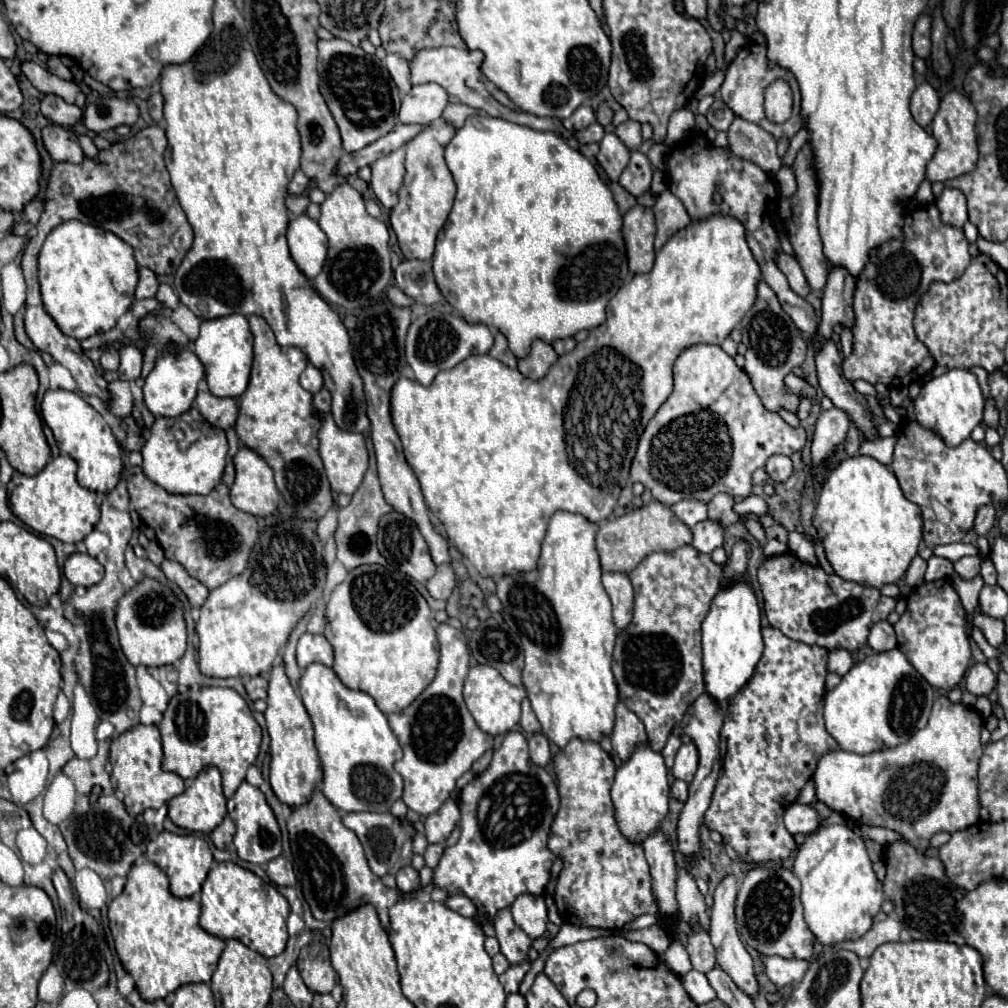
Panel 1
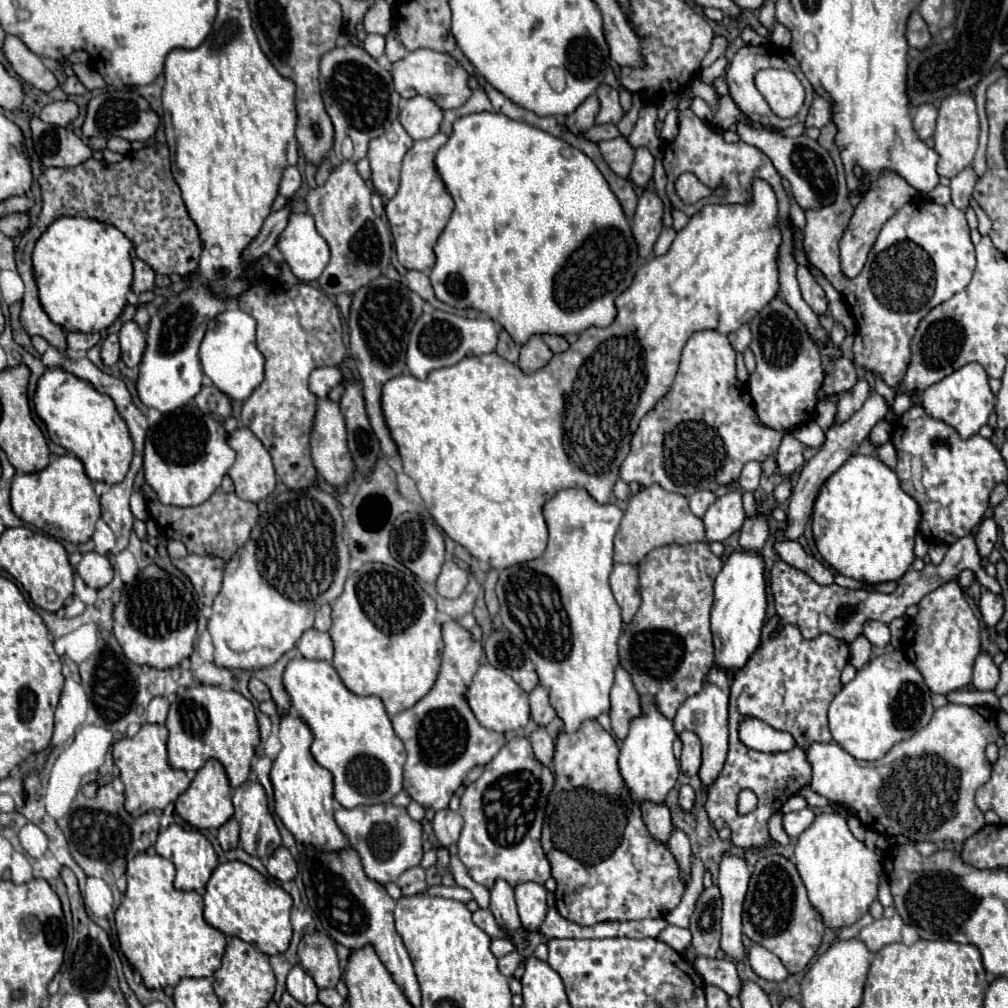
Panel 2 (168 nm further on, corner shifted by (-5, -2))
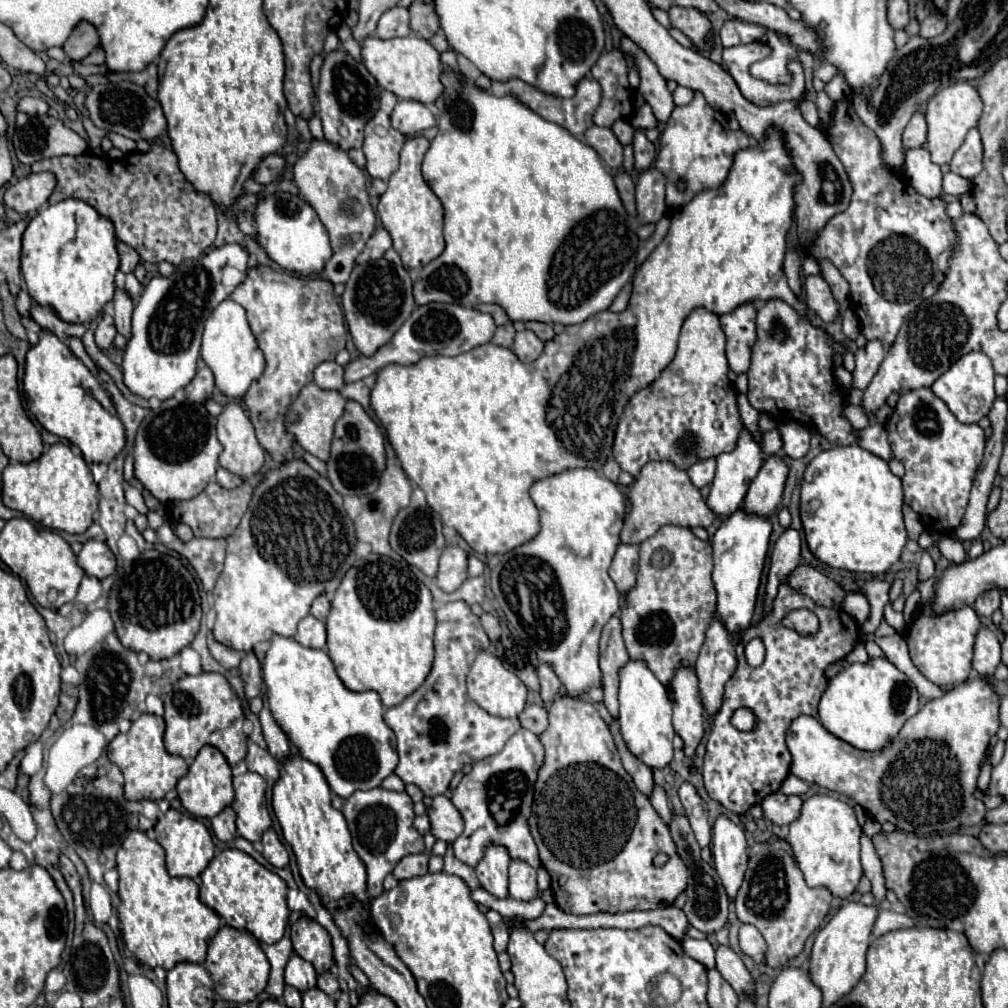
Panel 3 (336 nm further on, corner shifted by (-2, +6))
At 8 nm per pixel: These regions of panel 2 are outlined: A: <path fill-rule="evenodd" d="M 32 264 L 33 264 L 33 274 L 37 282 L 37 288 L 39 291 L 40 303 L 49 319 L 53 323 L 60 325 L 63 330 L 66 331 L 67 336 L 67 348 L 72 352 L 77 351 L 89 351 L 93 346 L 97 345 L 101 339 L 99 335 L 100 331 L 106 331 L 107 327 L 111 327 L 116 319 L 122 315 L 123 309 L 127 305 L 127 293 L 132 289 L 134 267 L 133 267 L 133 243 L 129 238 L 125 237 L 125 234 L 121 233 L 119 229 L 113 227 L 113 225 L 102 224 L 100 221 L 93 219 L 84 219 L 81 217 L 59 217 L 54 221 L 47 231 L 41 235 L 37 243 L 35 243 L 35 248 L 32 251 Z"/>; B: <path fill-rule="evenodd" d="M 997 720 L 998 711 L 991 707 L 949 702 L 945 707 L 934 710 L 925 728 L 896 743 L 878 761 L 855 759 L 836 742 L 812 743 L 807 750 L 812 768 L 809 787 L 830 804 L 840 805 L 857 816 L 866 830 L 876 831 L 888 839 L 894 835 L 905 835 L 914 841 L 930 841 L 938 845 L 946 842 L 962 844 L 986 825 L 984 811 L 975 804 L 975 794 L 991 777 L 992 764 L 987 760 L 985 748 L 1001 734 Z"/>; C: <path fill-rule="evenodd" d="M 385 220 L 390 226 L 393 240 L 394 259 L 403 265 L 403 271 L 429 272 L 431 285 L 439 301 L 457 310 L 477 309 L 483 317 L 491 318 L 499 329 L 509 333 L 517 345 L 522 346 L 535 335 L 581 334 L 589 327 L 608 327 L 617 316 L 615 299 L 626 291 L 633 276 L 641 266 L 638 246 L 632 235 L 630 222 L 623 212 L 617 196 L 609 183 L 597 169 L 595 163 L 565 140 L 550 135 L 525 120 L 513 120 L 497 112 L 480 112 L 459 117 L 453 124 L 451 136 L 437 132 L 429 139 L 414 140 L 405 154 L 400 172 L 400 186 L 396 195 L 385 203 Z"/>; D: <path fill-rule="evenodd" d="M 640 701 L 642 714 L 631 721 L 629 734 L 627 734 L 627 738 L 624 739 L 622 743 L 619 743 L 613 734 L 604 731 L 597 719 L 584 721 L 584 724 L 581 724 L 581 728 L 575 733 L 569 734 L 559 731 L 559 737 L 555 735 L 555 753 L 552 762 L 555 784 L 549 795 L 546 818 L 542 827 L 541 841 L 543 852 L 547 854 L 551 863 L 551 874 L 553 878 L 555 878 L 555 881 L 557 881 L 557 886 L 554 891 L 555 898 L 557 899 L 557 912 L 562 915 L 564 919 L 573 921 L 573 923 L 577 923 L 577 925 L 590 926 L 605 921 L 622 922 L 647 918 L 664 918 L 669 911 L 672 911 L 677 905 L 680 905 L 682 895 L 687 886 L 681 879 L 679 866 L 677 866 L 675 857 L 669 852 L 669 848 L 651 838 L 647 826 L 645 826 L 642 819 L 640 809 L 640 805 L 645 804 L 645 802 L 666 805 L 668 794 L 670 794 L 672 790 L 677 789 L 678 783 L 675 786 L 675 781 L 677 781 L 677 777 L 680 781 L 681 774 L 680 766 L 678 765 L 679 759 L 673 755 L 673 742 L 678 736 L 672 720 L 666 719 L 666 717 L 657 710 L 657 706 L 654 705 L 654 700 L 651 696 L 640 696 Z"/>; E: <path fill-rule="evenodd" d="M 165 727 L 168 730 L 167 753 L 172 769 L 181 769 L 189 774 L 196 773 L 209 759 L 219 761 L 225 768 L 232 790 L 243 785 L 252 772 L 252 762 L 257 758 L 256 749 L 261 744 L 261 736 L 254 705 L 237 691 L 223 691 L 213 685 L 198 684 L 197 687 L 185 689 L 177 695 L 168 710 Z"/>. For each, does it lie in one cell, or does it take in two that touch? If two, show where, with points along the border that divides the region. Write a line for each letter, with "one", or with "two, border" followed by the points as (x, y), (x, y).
A: two, border (66, 332), (82, 332), (98, 332)
B: one
C: two, border (449, 136), (436, 152), (434, 166), (454, 206), (434, 244), (435, 262), (429, 271)
D: two, border (619, 743), (617, 764), (620, 776), (628, 791), (628, 796), (639, 805)
E: one

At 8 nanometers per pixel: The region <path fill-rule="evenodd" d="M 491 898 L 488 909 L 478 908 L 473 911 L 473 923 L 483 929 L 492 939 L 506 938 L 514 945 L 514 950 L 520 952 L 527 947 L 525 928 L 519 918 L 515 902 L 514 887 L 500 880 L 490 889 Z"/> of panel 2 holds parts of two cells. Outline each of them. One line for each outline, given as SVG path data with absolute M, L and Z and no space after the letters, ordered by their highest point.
M500 880L495 882L495 886L490 889L490 893L491 903L488 907L493 917L495 917L496 924L499 924L502 932L505 932L506 940L514 945L514 950L520 952L524 947L527 947L528 932L523 928L519 918L514 887Z
M478 908L476 911L473 911L472 918L473 923L483 929L483 931L485 931L489 937L492 937L492 939L506 938L505 932L502 932L499 924L496 924L495 917L493 917L489 908Z

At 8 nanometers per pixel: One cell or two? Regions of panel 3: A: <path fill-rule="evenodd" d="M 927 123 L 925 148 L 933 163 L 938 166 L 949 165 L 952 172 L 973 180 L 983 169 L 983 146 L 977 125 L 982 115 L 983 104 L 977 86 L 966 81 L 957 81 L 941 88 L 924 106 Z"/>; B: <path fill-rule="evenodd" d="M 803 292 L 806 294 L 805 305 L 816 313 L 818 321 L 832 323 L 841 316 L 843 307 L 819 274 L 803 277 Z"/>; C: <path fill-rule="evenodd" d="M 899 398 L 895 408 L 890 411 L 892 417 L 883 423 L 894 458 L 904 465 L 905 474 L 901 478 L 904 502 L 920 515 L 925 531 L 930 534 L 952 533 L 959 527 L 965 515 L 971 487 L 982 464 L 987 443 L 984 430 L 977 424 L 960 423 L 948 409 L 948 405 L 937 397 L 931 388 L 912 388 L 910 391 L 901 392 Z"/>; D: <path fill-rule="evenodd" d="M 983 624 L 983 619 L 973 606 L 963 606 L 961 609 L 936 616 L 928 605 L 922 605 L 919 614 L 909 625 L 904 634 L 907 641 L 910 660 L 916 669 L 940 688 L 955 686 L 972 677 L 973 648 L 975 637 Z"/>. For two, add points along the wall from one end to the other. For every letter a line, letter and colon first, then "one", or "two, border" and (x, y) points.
A: two, border (976, 127), (973, 126), (966, 133), (948, 164)
B: one
C: one
D: one

